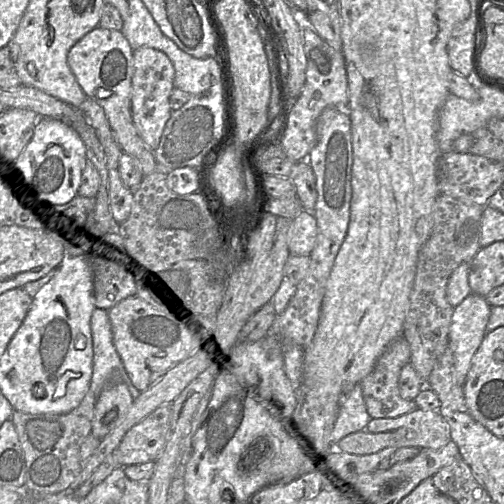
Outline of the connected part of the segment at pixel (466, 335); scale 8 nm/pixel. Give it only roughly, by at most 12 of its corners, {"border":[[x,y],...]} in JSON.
{"border":[[471,293],[453,310],[448,349],[459,382],[485,335],[491,306]]}

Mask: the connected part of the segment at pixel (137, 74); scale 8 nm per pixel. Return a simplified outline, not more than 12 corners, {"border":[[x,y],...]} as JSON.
{"border":[[151,47],[133,51],[131,113],[155,151],[172,114],[175,69]]}

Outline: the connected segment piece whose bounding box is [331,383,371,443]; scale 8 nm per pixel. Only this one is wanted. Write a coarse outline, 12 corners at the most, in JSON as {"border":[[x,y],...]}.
{"border":[[362,385],[342,401],[331,433],[338,443],[370,419]]}

